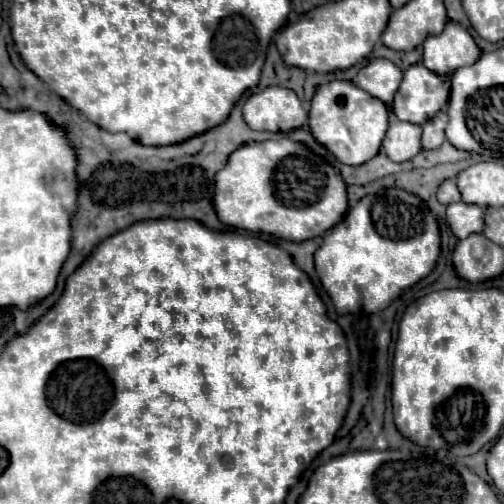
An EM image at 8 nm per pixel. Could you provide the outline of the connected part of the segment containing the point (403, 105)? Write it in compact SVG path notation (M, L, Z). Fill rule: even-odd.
M414 64L404 72L404 80L394 96L394 114L412 124L424 124L448 102L448 88L424 64Z

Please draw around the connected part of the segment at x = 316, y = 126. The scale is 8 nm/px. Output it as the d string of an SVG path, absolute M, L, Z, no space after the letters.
M332 80L322 84L310 108L310 130L314 138L326 146L342 164L364 164L378 154L382 138L388 130L388 110L382 100L376 100L362 88L356 88L348 80Z

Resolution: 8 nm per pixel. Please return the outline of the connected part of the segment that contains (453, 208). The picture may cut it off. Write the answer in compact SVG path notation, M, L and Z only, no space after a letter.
M448 204L446 218L456 238L468 238L470 234L484 230L484 210L476 204Z

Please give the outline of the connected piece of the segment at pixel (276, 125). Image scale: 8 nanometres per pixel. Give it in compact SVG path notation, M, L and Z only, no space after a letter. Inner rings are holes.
M268 86L262 92L252 94L242 110L246 124L258 132L288 134L300 128L308 118L296 92L282 86Z

